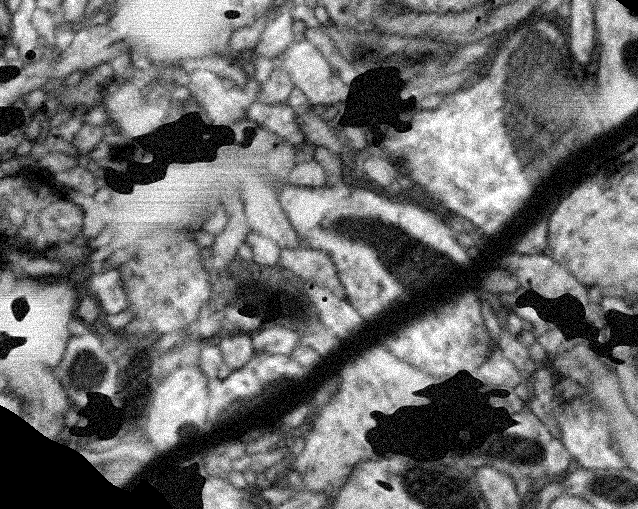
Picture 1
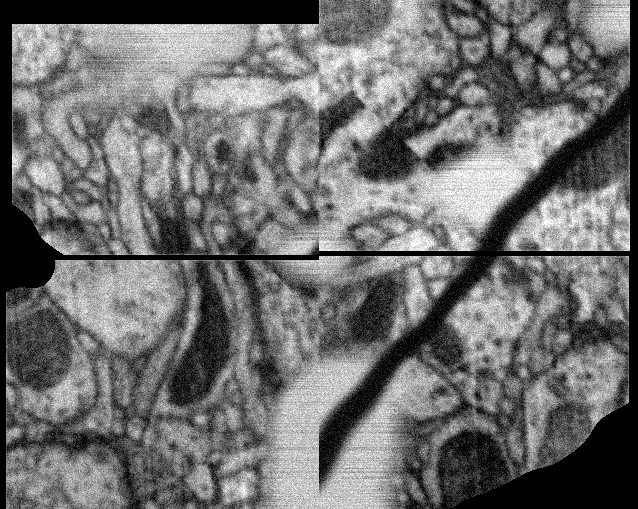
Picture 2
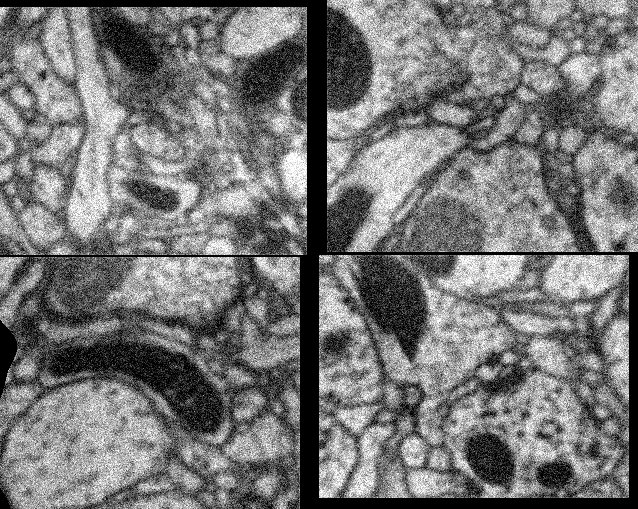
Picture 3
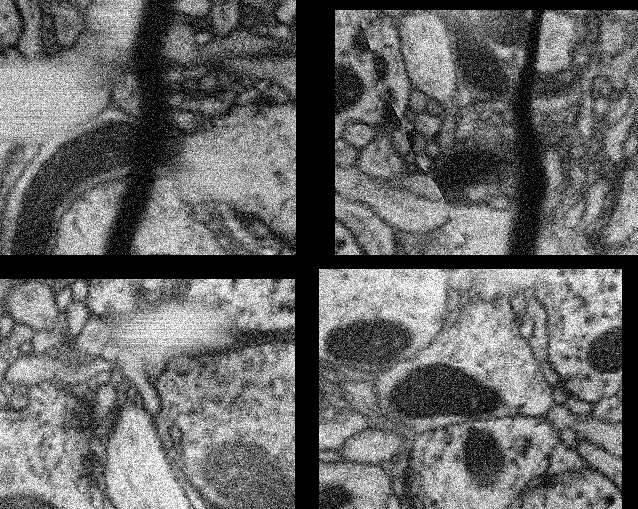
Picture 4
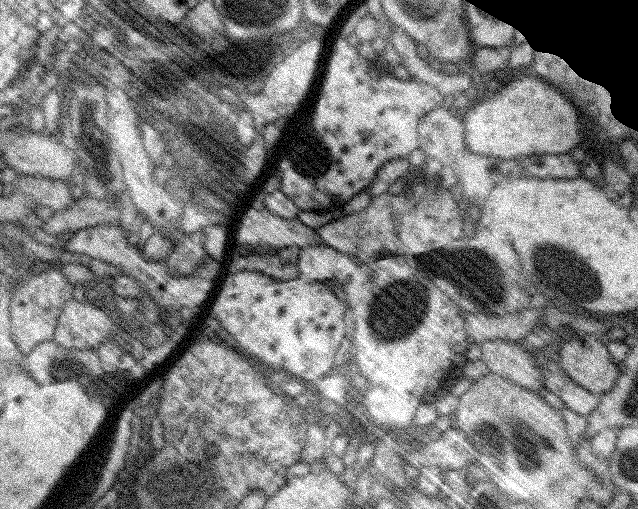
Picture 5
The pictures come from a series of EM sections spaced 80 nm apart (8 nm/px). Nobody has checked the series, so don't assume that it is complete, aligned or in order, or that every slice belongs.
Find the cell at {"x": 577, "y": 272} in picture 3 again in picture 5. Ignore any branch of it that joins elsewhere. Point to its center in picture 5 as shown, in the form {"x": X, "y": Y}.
{"x": 532, "y": 116}

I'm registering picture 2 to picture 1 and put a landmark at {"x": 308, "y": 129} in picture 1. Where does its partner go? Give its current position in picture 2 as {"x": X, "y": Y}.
{"x": 248, "y": 461}

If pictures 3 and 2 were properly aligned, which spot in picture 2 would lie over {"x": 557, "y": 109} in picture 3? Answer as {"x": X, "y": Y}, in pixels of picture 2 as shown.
{"x": 498, "y": 72}

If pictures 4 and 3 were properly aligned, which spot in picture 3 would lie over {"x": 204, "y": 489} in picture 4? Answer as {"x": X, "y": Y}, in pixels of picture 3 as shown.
{"x": 418, "y": 219}

